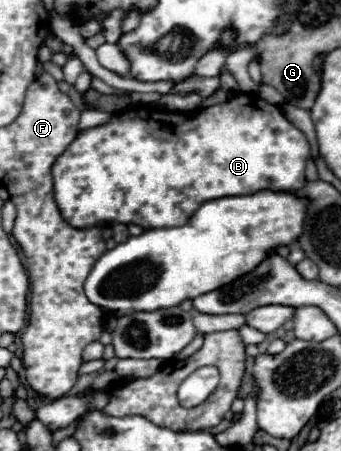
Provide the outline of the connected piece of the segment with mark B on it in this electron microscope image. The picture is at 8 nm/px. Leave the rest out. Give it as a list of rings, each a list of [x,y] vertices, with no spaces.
[[[239,93],[231,97],[225,103],[203,107],[195,111],[195,115],[185,115],[179,111],[159,111],[153,107],[131,107],[125,113],[115,113],[109,117],[107,123],[79,131],[73,143],[57,157],[57,161],[51,167],[53,173],[53,193],[55,193],[55,203],[63,215],[63,219],[75,227],[75,229],[87,229],[87,227],[103,227],[103,225],[139,225],[143,229],[155,229],[155,227],[175,227],[175,225],[185,225],[193,213],[199,209],[201,203],[227,197],[227,195],[249,195],[261,189],[275,189],[275,191],[291,191],[297,193],[299,189],[305,187],[305,163],[309,159],[309,143],[295,125],[287,121],[283,111],[277,105],[269,105],[255,93]]]

